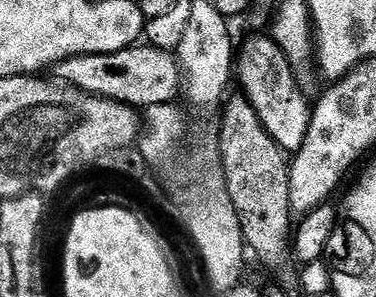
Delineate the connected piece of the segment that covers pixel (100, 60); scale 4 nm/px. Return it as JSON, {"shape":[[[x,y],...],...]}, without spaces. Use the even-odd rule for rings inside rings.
{"shape":[[[134,44],[119,52],[84,54],[57,63],[56,77],[68,86],[79,88],[97,98],[122,102],[134,108],[167,105],[183,90],[182,66],[168,49],[150,44]]]}

